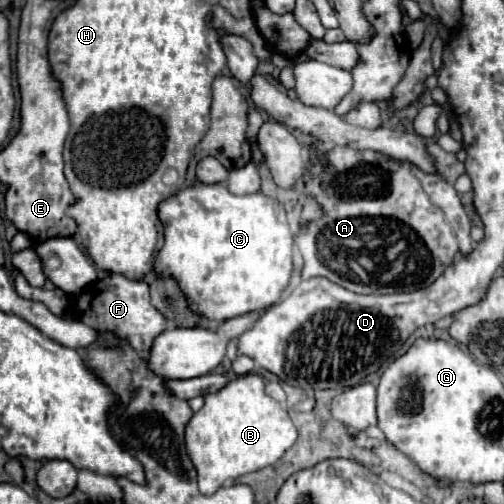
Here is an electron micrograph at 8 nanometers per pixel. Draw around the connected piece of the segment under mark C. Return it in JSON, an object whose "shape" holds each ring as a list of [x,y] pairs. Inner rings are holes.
{"shape":[[[199,183],[161,201],[157,215],[165,227],[165,243],[155,259],[155,273],[157,277],[173,277],[197,315],[209,321],[225,321],[271,307],[285,293],[293,271],[293,233],[285,207],[277,199],[263,193],[233,195],[223,183]]]}

